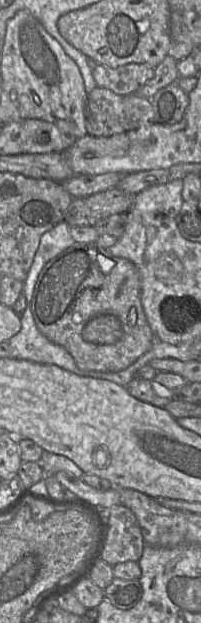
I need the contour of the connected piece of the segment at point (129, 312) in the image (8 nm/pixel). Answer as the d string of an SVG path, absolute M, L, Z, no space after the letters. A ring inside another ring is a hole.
M78 243L53 258L41 270L31 301L40 332L64 347L82 370L119 372L128 368L152 345L153 334L141 302L137 267L95 243ZM112 314L121 322L123 337L115 344L93 344L82 337L86 324L98 315Z

